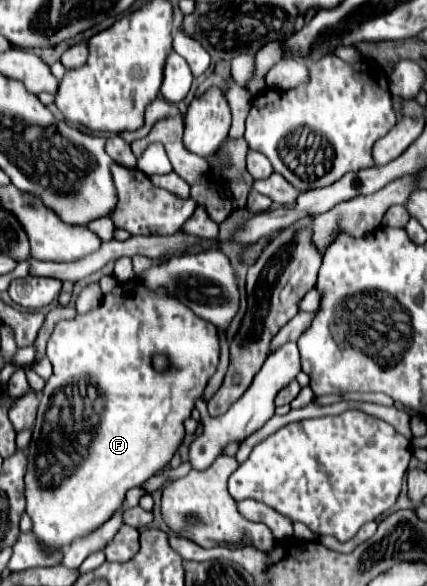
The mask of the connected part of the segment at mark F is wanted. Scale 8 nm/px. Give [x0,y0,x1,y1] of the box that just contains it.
[26,279,220,551]

